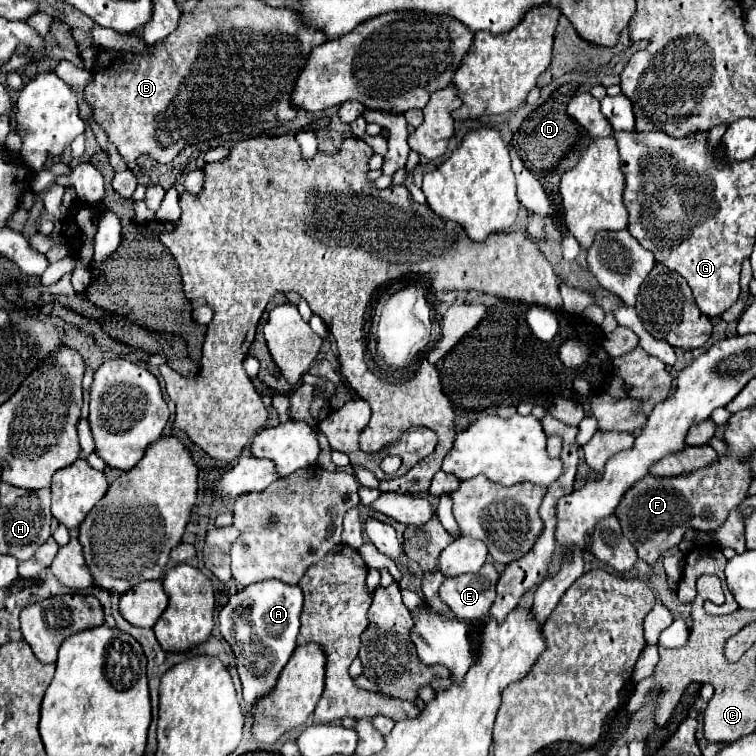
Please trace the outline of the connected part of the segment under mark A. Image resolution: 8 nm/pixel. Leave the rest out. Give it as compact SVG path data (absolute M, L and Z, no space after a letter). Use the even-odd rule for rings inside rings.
M256 581L248 589L236 591L218 611L220 633L228 641L236 657L236 669L244 689L244 701L254 707L274 689L284 665L296 649L300 629L300 611L304 593L300 585L284 585L282 581Z

